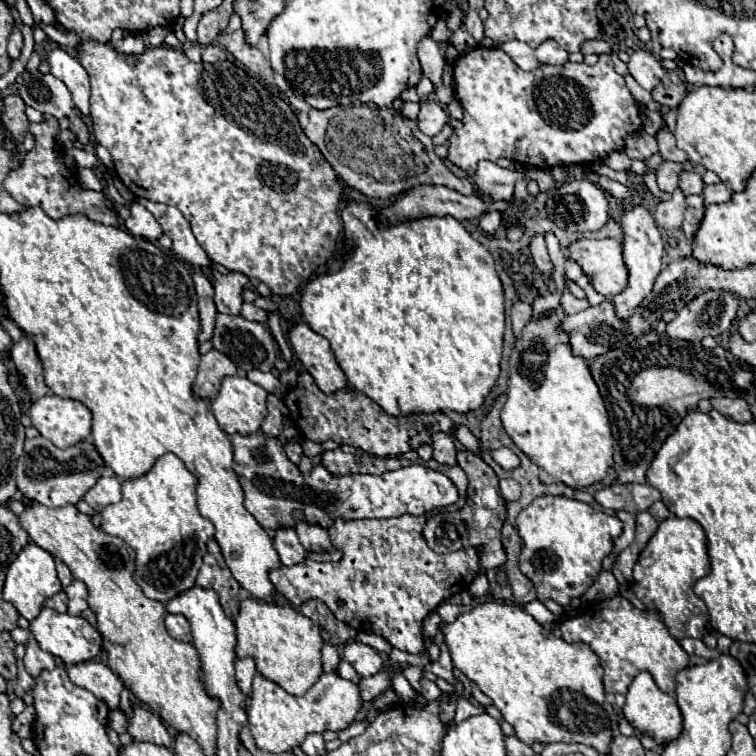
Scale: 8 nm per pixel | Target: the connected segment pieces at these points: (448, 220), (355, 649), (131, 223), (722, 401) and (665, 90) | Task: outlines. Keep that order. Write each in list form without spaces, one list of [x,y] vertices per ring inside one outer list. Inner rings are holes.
[[[347,203],[347,207],[341,211],[345,233],[351,235],[351,239],[355,241],[357,247],[349,255],[345,255],[345,259],[343,259],[345,263],[337,273],[325,273],[325,275],[315,277],[311,283],[307,283],[307,287],[303,291],[303,299],[301,299],[301,309],[303,309],[305,323],[313,331],[305,323],[299,323],[289,333],[291,345],[293,345],[299,361],[311,373],[311,377],[315,379],[315,383],[319,385],[319,389],[325,395],[335,395],[335,391],[343,391],[351,383],[357,391],[361,391],[363,395],[373,399],[383,411],[387,411],[393,417],[399,417],[399,415],[411,417],[411,415],[421,415],[421,413],[431,413],[431,411],[467,413],[467,411],[479,409],[485,403],[485,397],[491,393],[491,389],[495,387],[497,377],[499,377],[499,361],[501,361],[503,329],[505,329],[503,285],[501,285],[499,275],[495,271],[495,263],[493,263],[491,253],[479,241],[475,241],[463,229],[463,225],[453,217],[441,217],[441,219],[439,217],[425,217],[425,219],[419,219],[419,221],[405,221],[397,227],[377,229],[375,221],[373,221],[375,213],[377,213],[377,209],[367,205],[367,203]]]
[[[361,641],[347,643],[345,649],[343,649],[343,657],[355,667],[355,671],[361,677],[371,677],[371,675],[375,675],[383,667],[381,655],[373,647],[363,645]]]
[[[137,201],[131,203],[131,217],[125,221],[125,227],[131,235],[143,237],[147,241],[157,241],[163,235],[161,225],[155,221],[155,217]]]
[[[719,397],[719,399],[711,399],[711,405],[715,411],[719,411],[721,415],[727,415],[727,419],[737,421],[737,423],[749,423],[753,419],[749,405],[745,399],[727,399],[727,397]]]
[[[667,71],[663,77],[663,83],[659,83],[659,87],[651,91],[651,95],[661,107],[677,107],[687,95],[687,89],[677,73]]]

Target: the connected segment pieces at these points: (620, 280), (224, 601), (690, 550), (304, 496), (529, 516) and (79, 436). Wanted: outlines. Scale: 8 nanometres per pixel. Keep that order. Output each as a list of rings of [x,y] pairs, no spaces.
[[[579,239],[565,251],[567,259],[573,259],[583,273],[591,279],[597,293],[613,297],[627,285],[627,267],[621,255],[621,243],[615,239]]]
[[[215,539],[207,543],[207,555],[203,557],[203,567],[197,575],[197,585],[213,589],[219,595],[219,603],[229,619],[235,619],[239,613],[239,583],[233,579],[231,571],[225,565],[221,549]]]
[[[667,517],[659,523],[659,529],[649,539],[647,547],[641,551],[639,561],[633,567],[633,583],[631,589],[639,601],[655,607],[669,633],[675,639],[695,637],[703,639],[703,635],[711,633],[709,613],[705,603],[693,593],[693,583],[709,573],[709,553],[707,553],[707,537],[703,527],[693,519]]]
[[[261,431],[251,435],[235,433],[231,443],[233,471],[245,491],[245,507],[269,531],[277,531],[279,527],[295,529],[299,519],[329,529],[339,517],[353,521],[373,517],[387,519],[405,513],[425,515],[427,511],[449,507],[457,501],[457,487],[451,479],[425,465],[409,465],[383,475],[331,475],[323,465],[313,467],[309,473],[301,473],[299,467],[287,459],[279,437],[263,435]]]
[[[563,495],[537,497],[519,513],[515,525],[523,541],[519,557],[521,573],[533,581],[539,601],[553,599],[561,605],[569,605],[571,599],[581,597],[593,585],[603,557],[609,555],[623,531],[623,523],[615,515]]]
[[[45,395],[31,405],[29,417],[33,427],[59,449],[73,447],[91,435],[91,411],[73,399]]]

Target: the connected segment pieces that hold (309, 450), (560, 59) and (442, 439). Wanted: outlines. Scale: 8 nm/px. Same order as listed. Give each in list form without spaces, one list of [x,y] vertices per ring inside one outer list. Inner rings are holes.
[[[307,439],[304,440],[301,445],[303,447],[303,454],[311,458],[323,453],[325,450],[333,450],[339,446],[337,443],[331,440],[318,444]]]
[[[549,39],[549,41],[545,41],[545,43],[541,43],[537,47],[537,59],[539,59],[539,63],[563,65],[567,61],[567,57],[569,57],[569,53],[559,43],[555,43],[553,39]]]
[[[435,433],[433,435],[433,459],[441,465],[457,465],[457,445],[453,441],[453,437],[449,437],[447,433]]]

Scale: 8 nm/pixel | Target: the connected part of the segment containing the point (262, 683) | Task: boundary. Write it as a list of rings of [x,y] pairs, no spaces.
[[[259,673],[253,679],[253,693],[251,693],[251,707],[249,707],[249,727],[251,727],[251,735],[257,743],[257,747],[261,751],[269,751],[269,753],[285,753],[285,751],[293,751],[293,747],[299,747],[303,743],[303,739],[311,733],[325,733],[325,731],[341,731],[345,729],[355,715],[361,709],[361,697],[359,697],[359,689],[357,685],[353,685],[351,681],[339,677],[337,673],[323,673],[319,677],[319,681],[305,693],[305,697],[295,697],[285,693],[277,683],[261,677]]]

